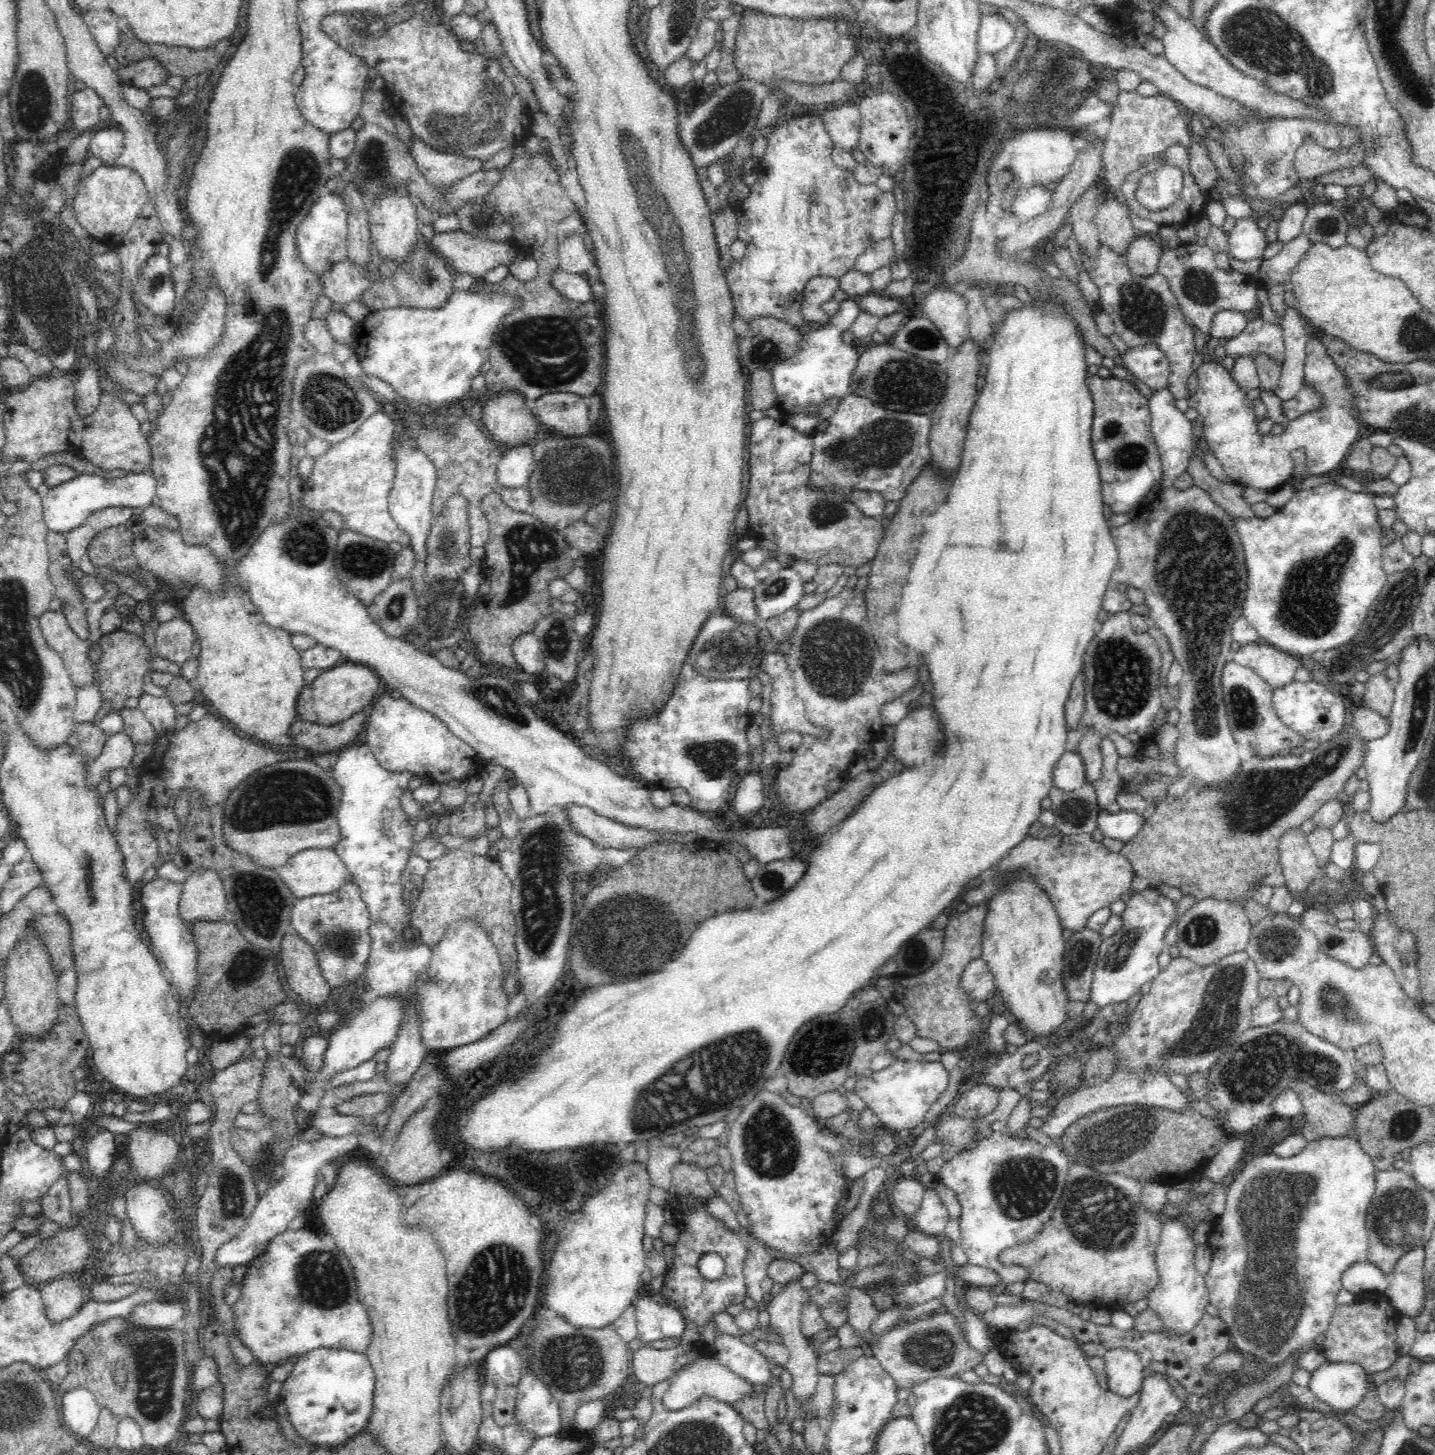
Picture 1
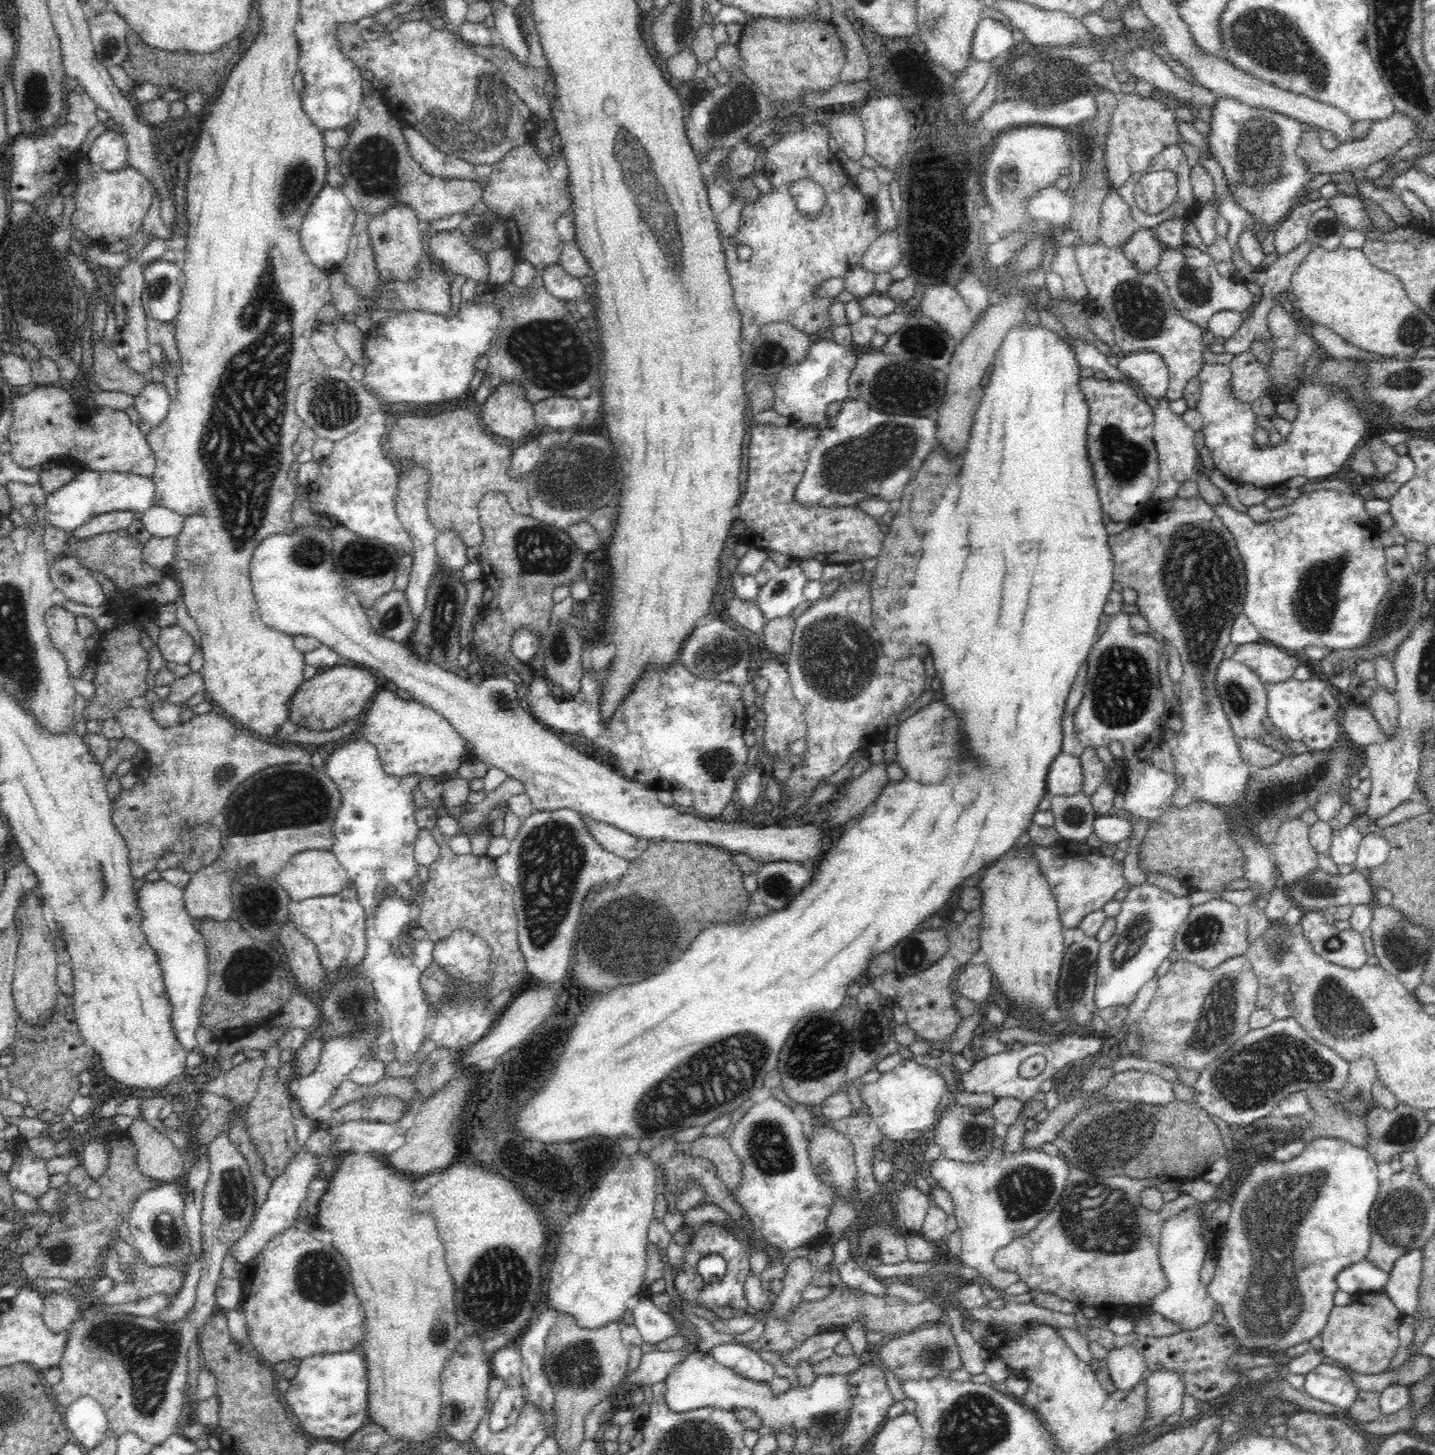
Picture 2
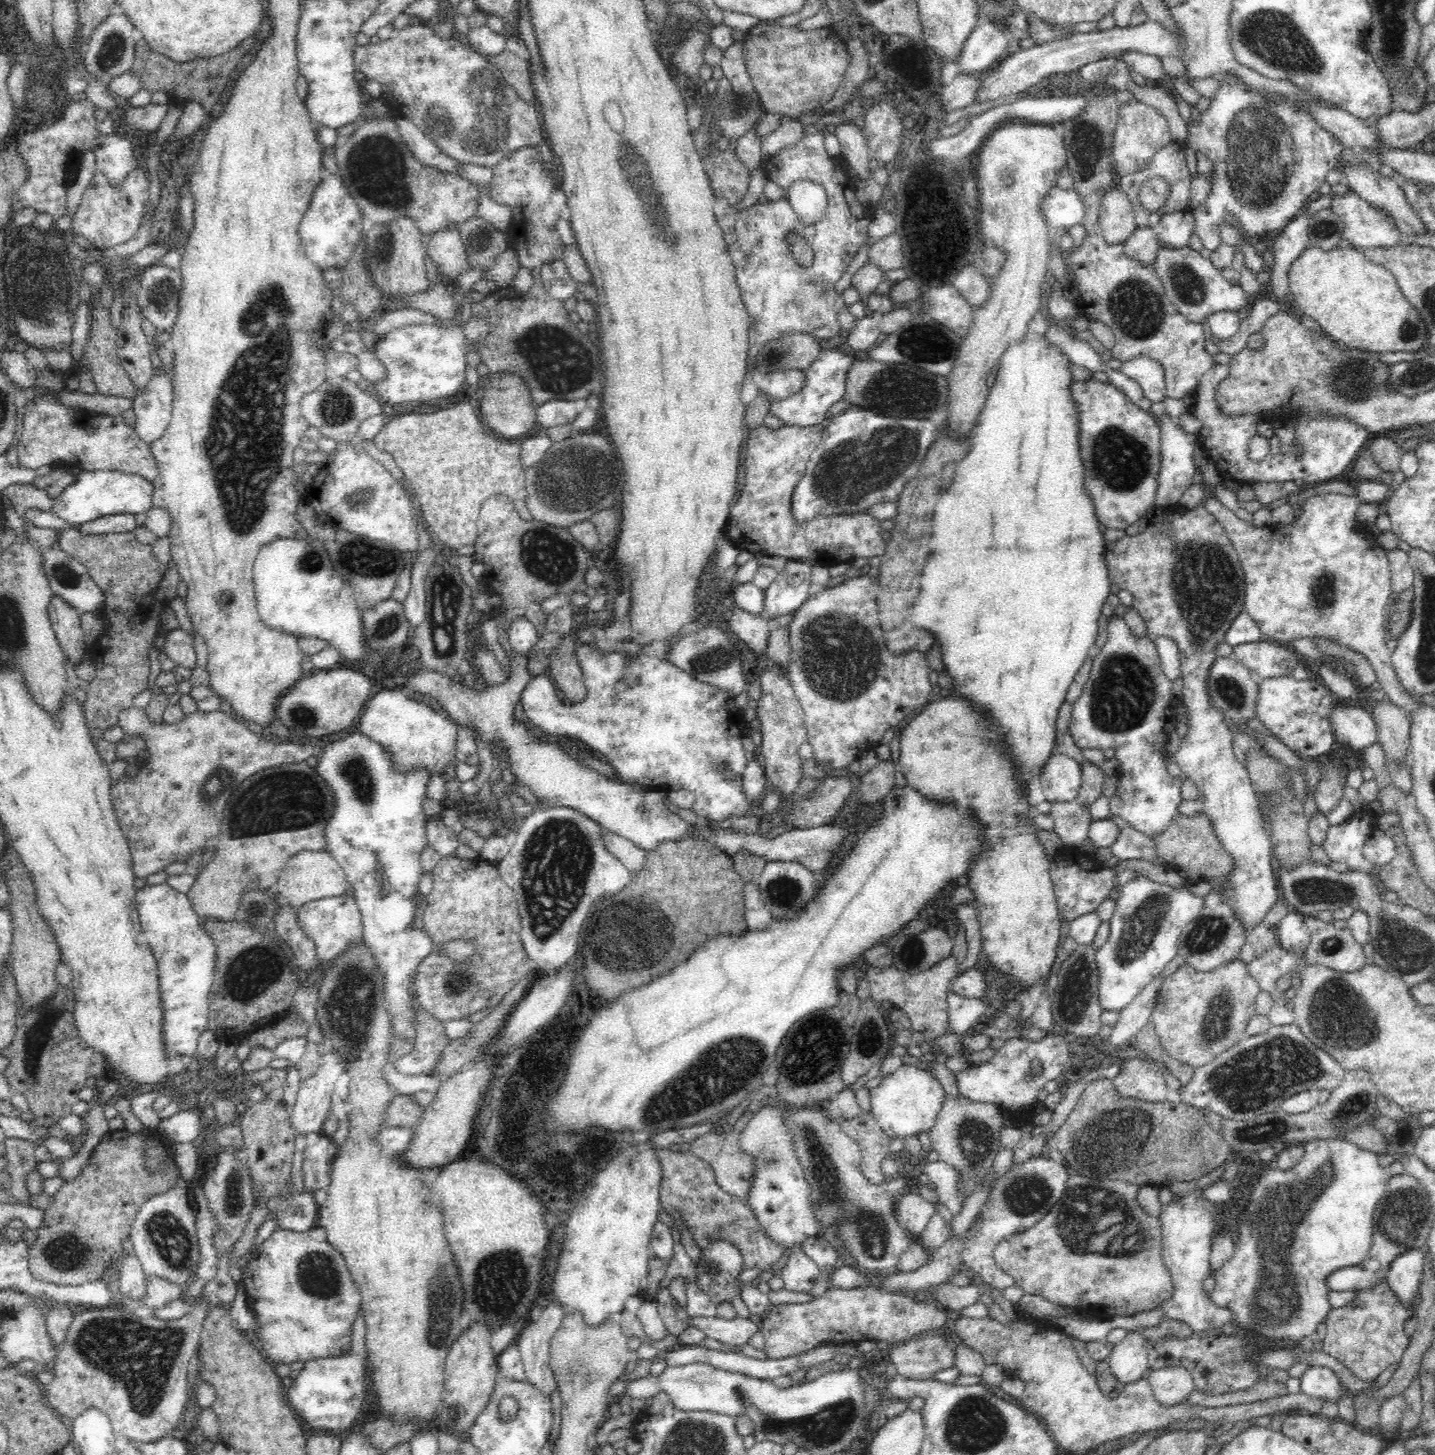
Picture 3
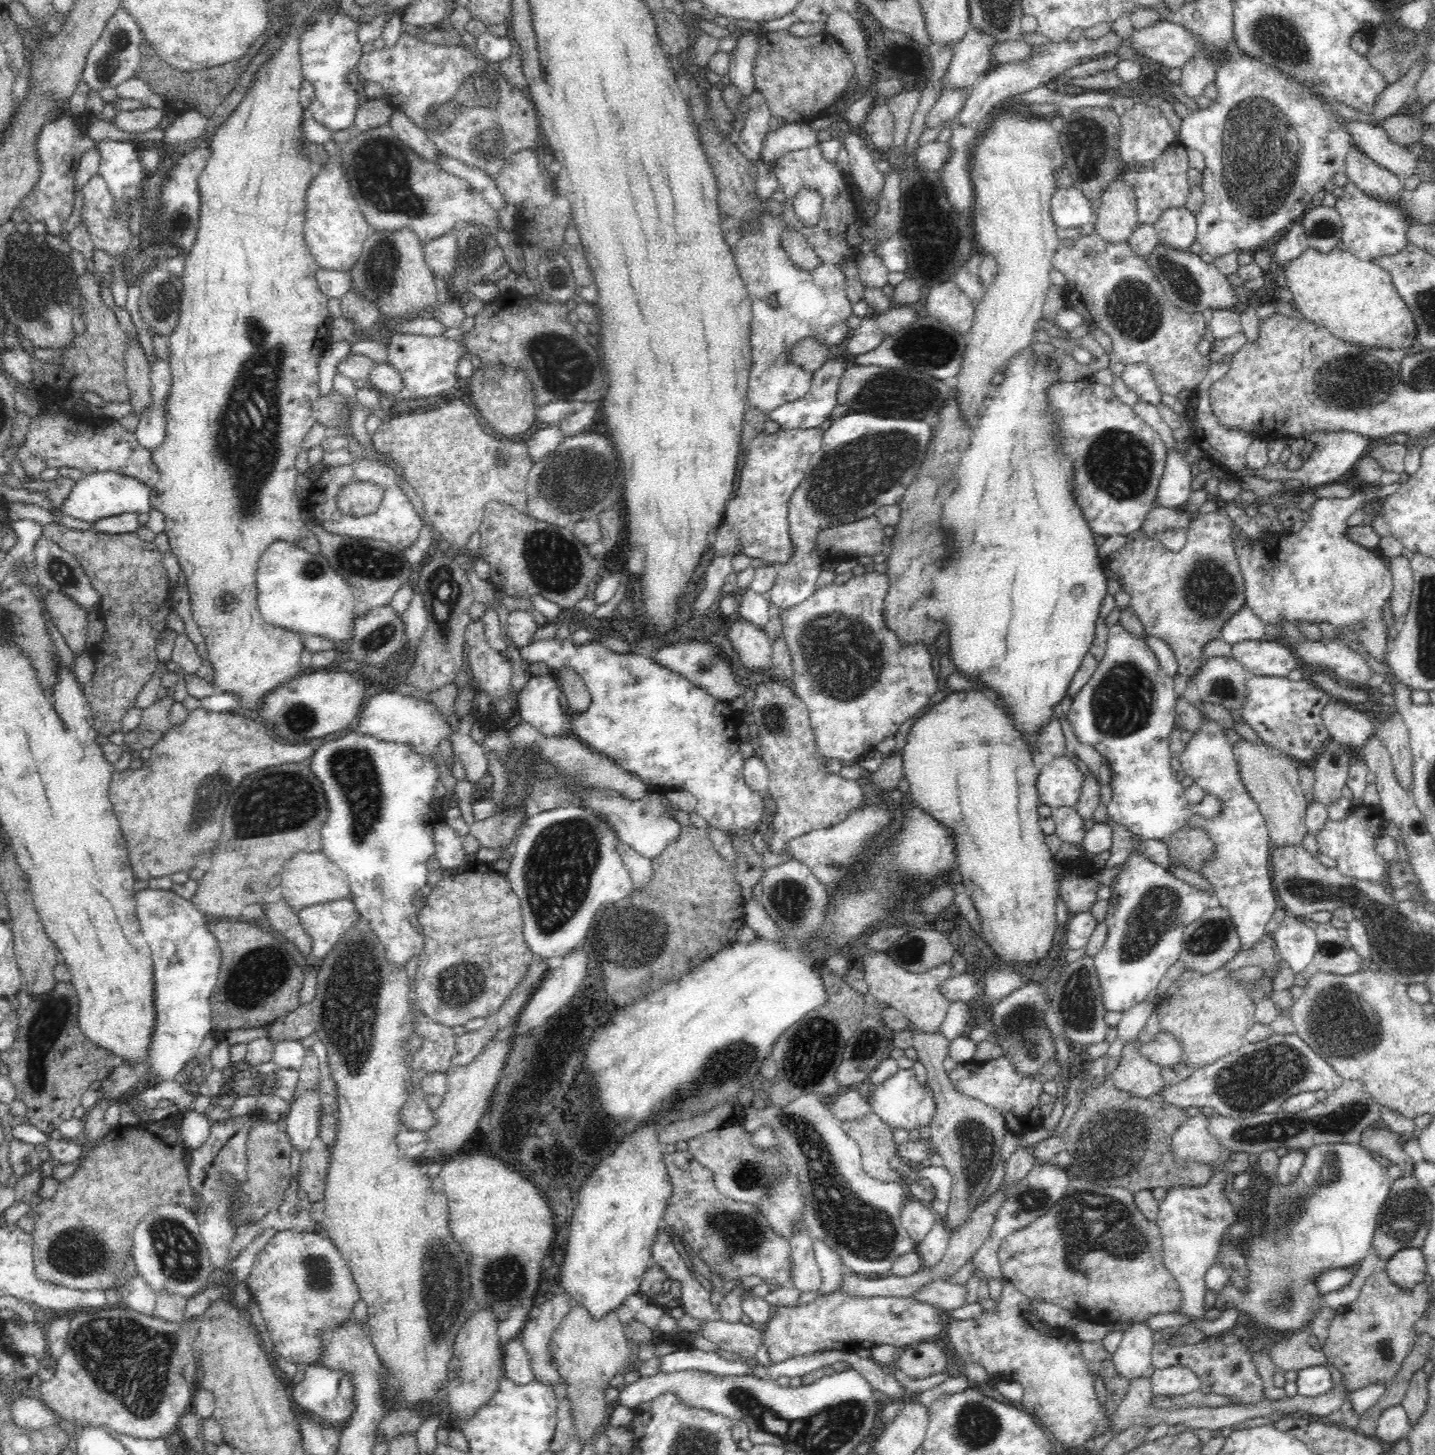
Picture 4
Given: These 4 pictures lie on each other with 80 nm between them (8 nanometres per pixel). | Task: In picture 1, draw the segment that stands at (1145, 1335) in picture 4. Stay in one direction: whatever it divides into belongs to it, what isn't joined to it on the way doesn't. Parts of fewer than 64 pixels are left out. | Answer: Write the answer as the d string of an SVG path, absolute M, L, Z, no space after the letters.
M1110 1348L1103 1357L1108 1390L1123 1398L1141 1391L1145 1366L1136 1352L1125 1348Z

